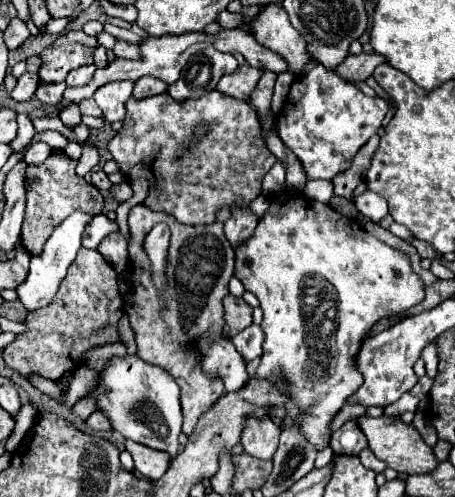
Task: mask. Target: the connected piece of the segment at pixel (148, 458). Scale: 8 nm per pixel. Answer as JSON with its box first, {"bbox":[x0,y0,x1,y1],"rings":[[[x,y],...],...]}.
{"bbox":[126,441,170,479],"rings":[[[126,441],[126,449],[130,451],[132,459],[134,459],[134,467],[140,475],[144,475],[146,479],[160,479],[164,475],[164,471],[168,471],[170,465],[170,457],[164,451],[154,451],[146,445],[140,445],[136,441]]]}

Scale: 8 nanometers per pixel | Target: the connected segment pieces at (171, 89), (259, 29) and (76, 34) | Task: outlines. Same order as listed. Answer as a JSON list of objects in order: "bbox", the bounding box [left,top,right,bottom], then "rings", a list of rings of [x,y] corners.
[{"bbox":[168,49,238,99],"rings":[[[204,49],[202,53],[194,55],[186,69],[182,71],[182,77],[168,85],[168,93],[178,99],[198,99],[204,93],[210,93],[216,89],[220,77],[236,71],[238,61],[230,53],[220,53],[216,49]]]},{"bbox":[252,5,312,75],"rings":[[[266,5],[264,11],[254,19],[252,33],[256,41],[284,57],[294,75],[300,75],[312,59],[308,55],[304,37],[300,37],[300,33],[290,25],[288,15],[280,5]]]},{"bbox":[38,31,98,83],"rings":[[[68,31],[60,35],[48,49],[40,53],[42,67],[38,71],[40,83],[60,83],[66,79],[68,71],[90,65],[92,53],[98,47],[96,37],[86,35],[84,31]]]}]

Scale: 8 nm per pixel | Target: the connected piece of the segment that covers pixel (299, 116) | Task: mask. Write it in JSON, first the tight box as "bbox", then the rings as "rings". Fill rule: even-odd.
{"bbox":[278,65,388,179],"rings":[[[316,65],[306,75],[298,77],[288,93],[282,113],[278,115],[278,135],[290,147],[296,157],[302,161],[308,179],[334,179],[338,173],[346,171],[356,155],[356,151],[378,133],[382,119],[388,113],[388,103],[380,97],[368,97],[360,89],[356,89],[350,81],[344,81],[334,69],[324,65]]]}

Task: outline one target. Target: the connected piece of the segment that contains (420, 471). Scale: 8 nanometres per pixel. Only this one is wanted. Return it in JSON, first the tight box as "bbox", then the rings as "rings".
{"bbox":[358,417,438,475],"rings":[[[360,417],[358,421],[360,429],[368,437],[368,447],[374,451],[378,459],[382,459],[388,467],[396,469],[398,473],[408,473],[408,475],[426,475],[432,473],[438,467],[438,459],[434,455],[434,449],[424,443],[424,439],[418,435],[418,431],[412,425],[406,425],[402,421],[396,421],[392,417]]]}

